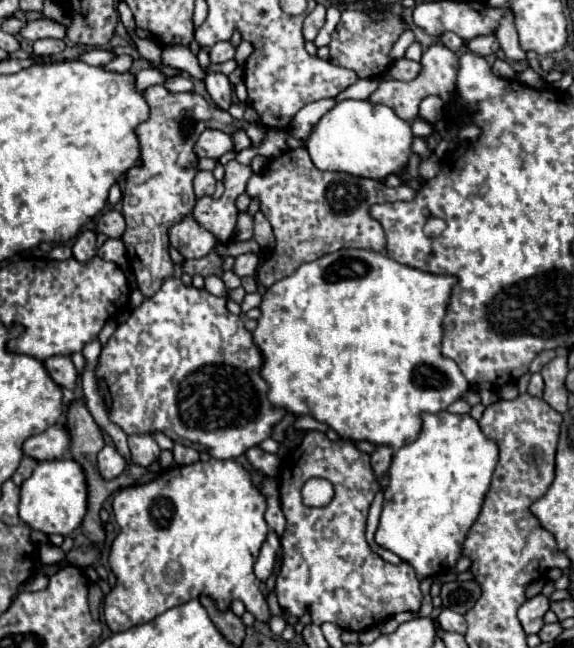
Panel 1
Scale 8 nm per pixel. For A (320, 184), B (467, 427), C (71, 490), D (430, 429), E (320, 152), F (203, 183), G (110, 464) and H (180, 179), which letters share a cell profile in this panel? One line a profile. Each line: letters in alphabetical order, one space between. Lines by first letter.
A
B D
C
E
F
G
H

